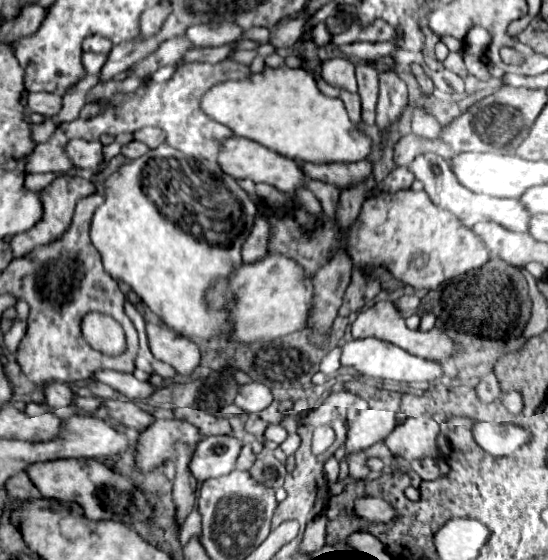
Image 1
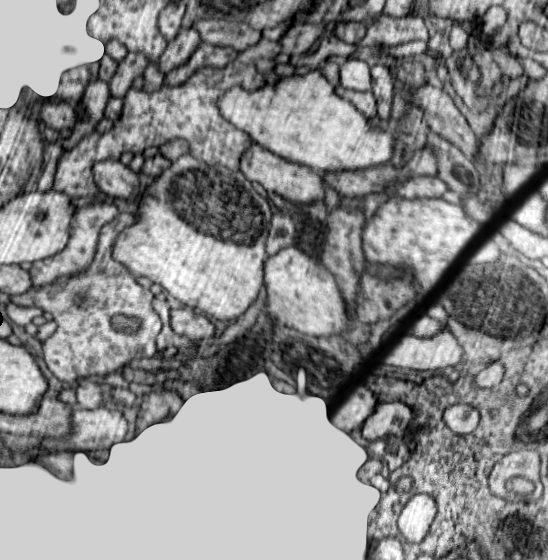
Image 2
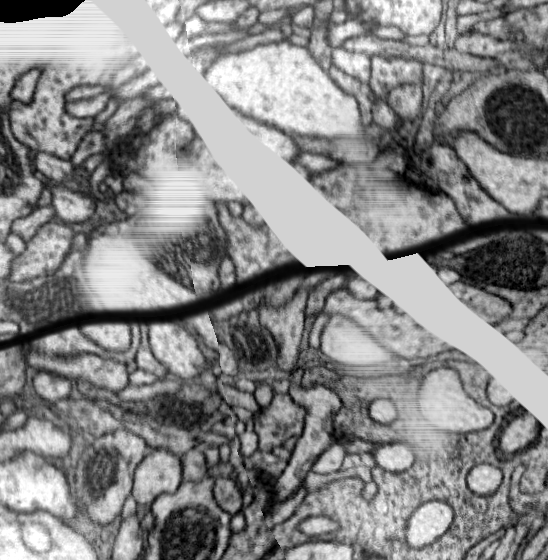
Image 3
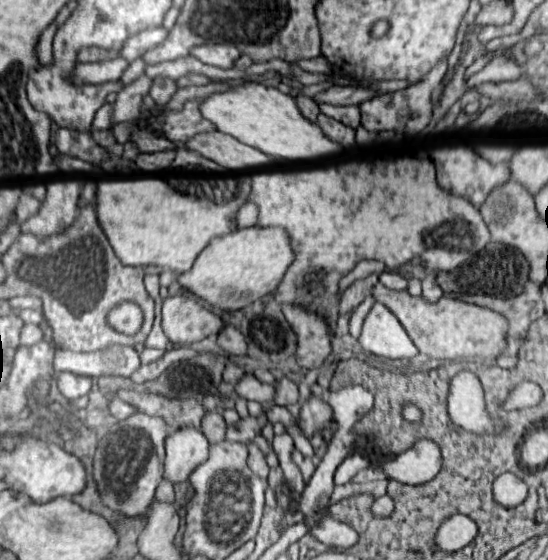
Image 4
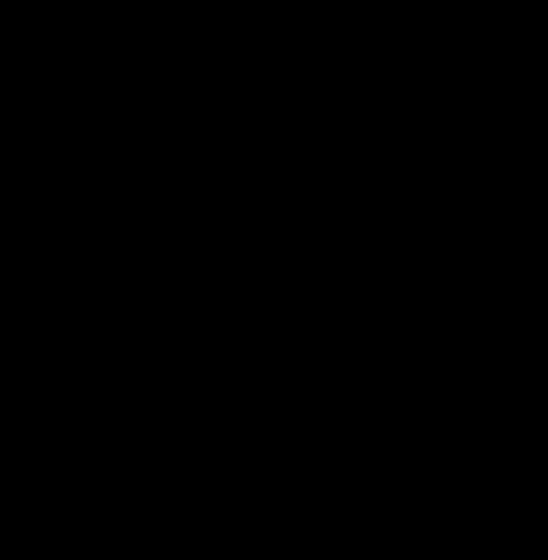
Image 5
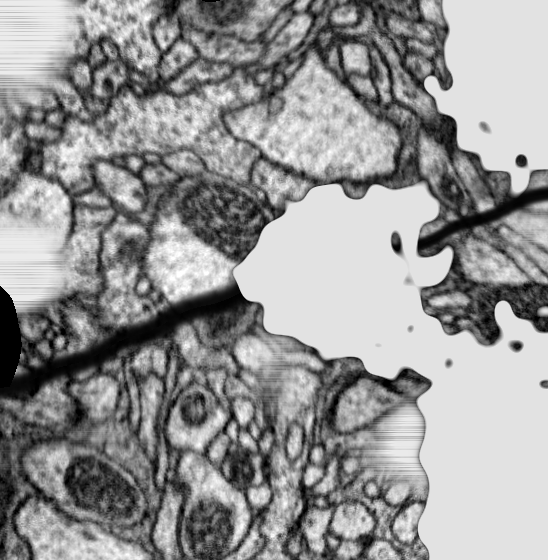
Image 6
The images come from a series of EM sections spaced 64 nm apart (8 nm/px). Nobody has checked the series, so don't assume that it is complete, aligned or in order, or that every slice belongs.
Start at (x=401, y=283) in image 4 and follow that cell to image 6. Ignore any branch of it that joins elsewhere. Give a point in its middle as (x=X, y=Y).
(x=453, y=300)

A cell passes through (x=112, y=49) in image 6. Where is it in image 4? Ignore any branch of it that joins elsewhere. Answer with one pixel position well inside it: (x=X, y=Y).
(x=84, y=55)

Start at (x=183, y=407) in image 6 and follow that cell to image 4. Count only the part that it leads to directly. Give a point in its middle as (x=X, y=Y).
(x=186, y=449)

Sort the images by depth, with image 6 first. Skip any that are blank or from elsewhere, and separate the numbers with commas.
6, 2, 1, 3, 4

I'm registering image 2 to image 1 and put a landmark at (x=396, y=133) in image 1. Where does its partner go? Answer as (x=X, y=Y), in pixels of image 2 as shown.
(x=414, y=137)

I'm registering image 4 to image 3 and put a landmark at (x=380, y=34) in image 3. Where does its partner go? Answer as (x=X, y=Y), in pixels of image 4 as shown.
(x=373, y=81)

